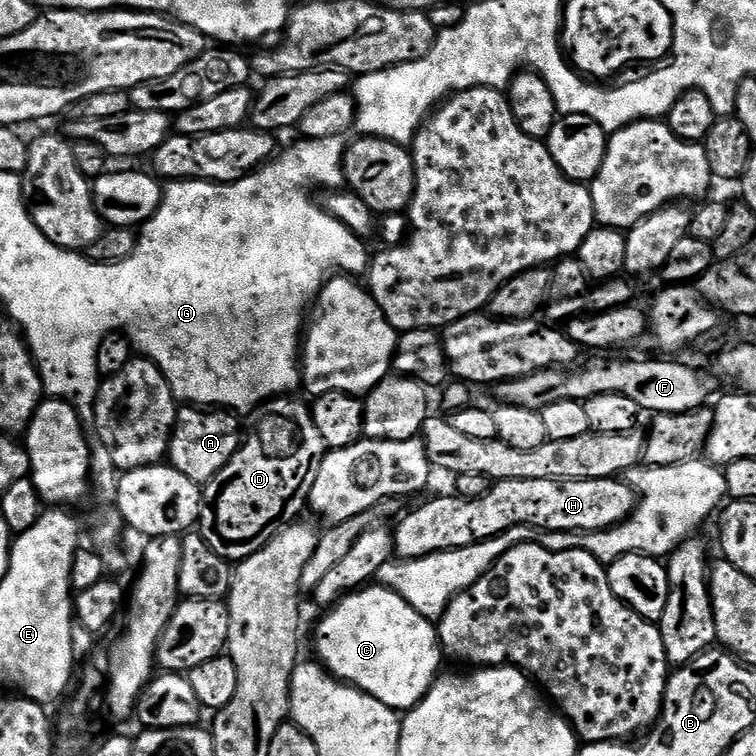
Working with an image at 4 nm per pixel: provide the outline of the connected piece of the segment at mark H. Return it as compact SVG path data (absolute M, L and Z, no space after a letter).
M623 479L610 480L535 480L534 482L514 482L498 480L486 494L467 500L455 494L436 496L413 512L405 511L399 517L400 525L394 528L394 552L401 560L413 560L429 556L435 552L445 552L455 548L465 548L502 534L511 528L526 527L545 532L601 532L621 524L636 508L636 492Z

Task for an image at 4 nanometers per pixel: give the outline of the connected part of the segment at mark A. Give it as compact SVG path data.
M184 406L176 413L176 424L172 427L172 439L168 441L167 459L186 478L201 486L209 484L234 458L242 443L242 424L228 410L205 410L200 406Z

